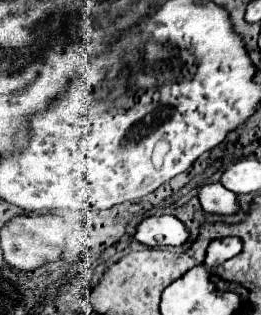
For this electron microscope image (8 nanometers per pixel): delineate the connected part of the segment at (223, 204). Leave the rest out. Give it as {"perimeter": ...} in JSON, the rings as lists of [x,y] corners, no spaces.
{"perimeter":[[[221,182],[203,186],[199,190],[199,200],[201,200],[203,210],[211,214],[233,214],[239,210],[237,196],[229,192],[227,188],[223,188]]]}

